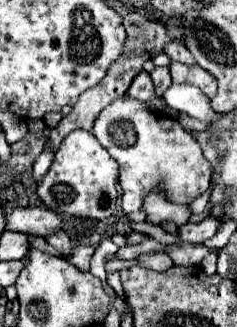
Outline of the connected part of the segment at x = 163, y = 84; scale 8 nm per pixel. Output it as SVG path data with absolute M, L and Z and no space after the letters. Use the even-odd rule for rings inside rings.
M155 67L153 73L151 73L151 79L153 79L155 95L161 97L163 91L171 85L171 73L169 73L169 67Z

